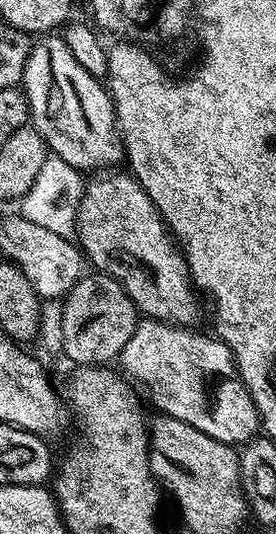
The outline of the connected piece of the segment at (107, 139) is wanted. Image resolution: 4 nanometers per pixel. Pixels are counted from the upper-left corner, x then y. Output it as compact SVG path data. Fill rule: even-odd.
M45 35L40 38L41 41L32 46L27 55L27 61L25 63L25 70L21 76L20 88L25 91L25 99L29 104L29 120L31 122L31 127L35 131L39 131L39 135L45 144L49 146L49 152L52 156L63 159L71 167L75 167L78 171L86 171L85 169L93 169L96 165L105 165L101 167L117 167L122 164L123 158L125 156L125 147L121 139L121 130L117 127L117 119L113 111L113 99L109 96L109 90L98 78L87 75L87 71L83 71L83 67L79 67L79 62L75 59L75 55L71 55L71 51L67 47L64 36L61 35Z

